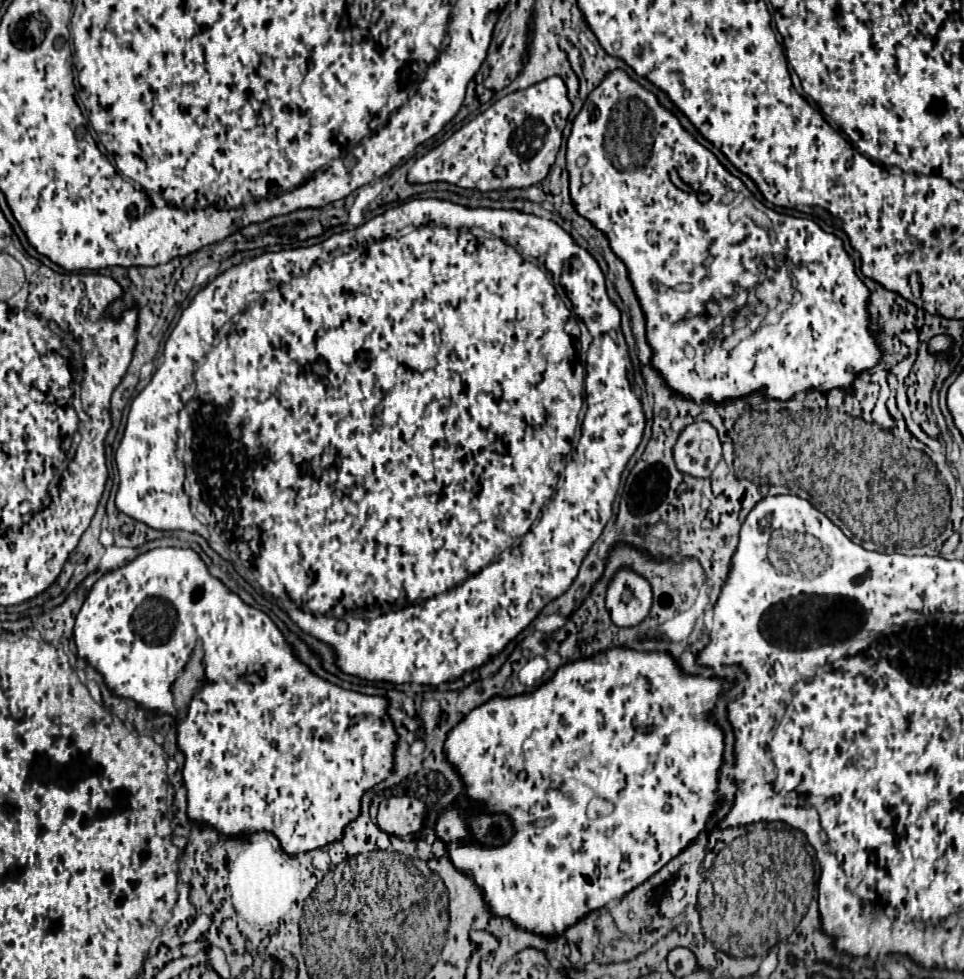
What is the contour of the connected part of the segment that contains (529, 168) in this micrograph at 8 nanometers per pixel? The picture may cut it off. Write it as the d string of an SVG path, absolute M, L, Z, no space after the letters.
M557 76L537 82L537 86L511 92L475 116L441 146L419 158L409 172L409 180L421 184L451 182L481 192L533 186L547 176L555 162L571 110L573 104L567 98L567 86Z

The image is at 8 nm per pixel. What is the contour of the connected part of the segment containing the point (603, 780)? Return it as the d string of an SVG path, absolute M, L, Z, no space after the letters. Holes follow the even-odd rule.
M615 646L605 652L599 652L591 658L577 658L553 674L545 684L535 688L533 692L509 696L509 698L491 698L489 702L473 708L453 730L449 730L443 750L445 758L449 758L449 764L453 770L457 770L459 778L463 780L463 794L477 802L487 812L501 812L507 816L509 822L513 822L513 838L505 846L485 846L473 838L473 832L469 830L469 824L465 822L469 806L461 806L459 800L451 802L447 808L443 808L435 822L435 834L437 840L441 840L447 848L449 860L457 870L473 878L473 882L479 886L485 904L489 906L491 914L497 918L509 918L517 928L545 936L545 938L557 938L563 936L569 926L575 926L585 914L599 910L607 906L611 900L625 898L633 888L641 886L645 880L649 880L655 872L659 872L669 860L679 856L689 844L693 844L701 830L707 826L709 818L717 812L719 800L715 798L717 784L719 784L719 770L723 766L723 746L725 736L721 726L711 718L711 712L715 708L715 702L725 690L731 690L735 682L731 678L719 678L719 676L693 676L687 674L679 664L677 658L669 652L637 652L625 646ZM593 796L601 796L605 800L611 800L615 804L615 810L609 816L589 820L585 816L585 808Z

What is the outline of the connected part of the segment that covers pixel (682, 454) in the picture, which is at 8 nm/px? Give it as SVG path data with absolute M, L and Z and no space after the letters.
M705 420L689 424L681 432L673 454L681 472L695 478L711 476L713 468L721 460L721 442L717 430Z

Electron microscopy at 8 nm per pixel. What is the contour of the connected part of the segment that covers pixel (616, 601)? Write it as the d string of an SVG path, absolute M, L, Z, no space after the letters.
M629 566L619 568L607 588L607 610L611 612L611 620L617 626L635 626L649 614L649 608L649 582Z

